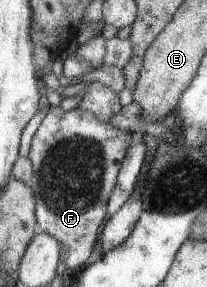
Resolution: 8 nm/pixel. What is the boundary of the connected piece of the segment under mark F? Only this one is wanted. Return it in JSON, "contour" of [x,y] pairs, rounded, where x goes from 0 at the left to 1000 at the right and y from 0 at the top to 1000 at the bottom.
{"contour":[[[295,373],[237,380],[159,474],[135,547],[159,571],[150,634],[179,690],[174,805],[179,815],[237,815],[290,840],[295,913],[324,944],[411,920],[459,864],[498,760],[522,746],[522,732],[507,732],[522,725],[517,697],[536,690],[575,627],[580,585],[618,544],[633,474],[638,460],[546,446],[546,432],[488,422],[449,390],[382,376],[319,390]]]}

